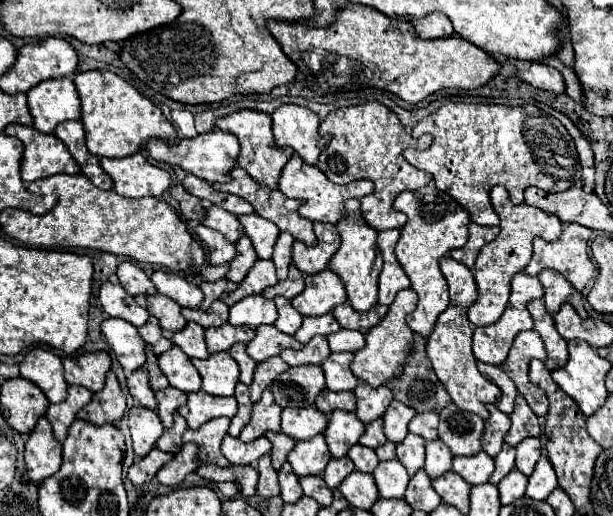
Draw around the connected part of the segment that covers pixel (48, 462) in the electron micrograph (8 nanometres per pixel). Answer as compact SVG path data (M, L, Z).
M41 418L25 444L27 476L39 484L47 476L53 476L61 468L61 462L61 444L55 440L47 418Z

